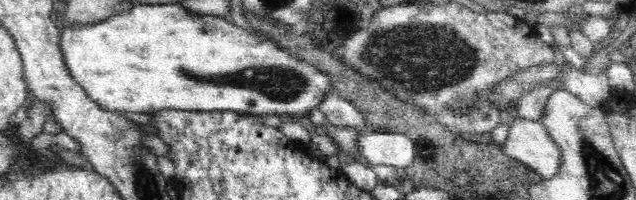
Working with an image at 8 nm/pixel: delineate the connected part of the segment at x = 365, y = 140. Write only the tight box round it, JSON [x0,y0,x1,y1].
[358,133,416,168]

